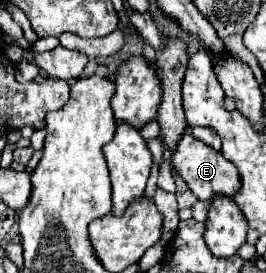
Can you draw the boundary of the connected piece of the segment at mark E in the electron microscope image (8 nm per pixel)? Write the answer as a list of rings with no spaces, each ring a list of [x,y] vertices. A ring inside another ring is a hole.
[[[185,134],[181,138],[181,144],[177,144],[177,148],[173,152],[173,168],[179,172],[179,176],[187,182],[187,186],[199,200],[213,200],[219,194],[233,198],[237,194],[237,190],[241,188],[241,178],[239,178],[237,166],[233,162],[225,160],[221,152],[209,148],[207,144],[193,138],[191,134]]]

